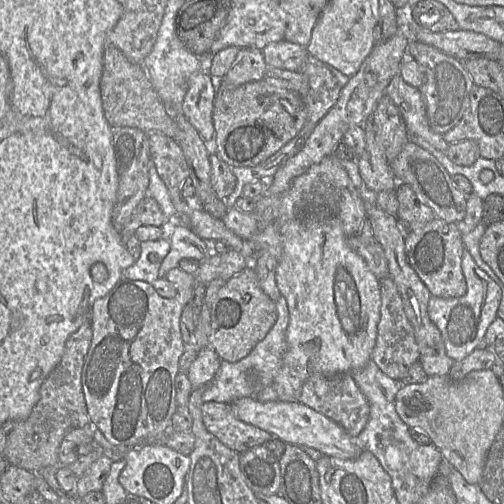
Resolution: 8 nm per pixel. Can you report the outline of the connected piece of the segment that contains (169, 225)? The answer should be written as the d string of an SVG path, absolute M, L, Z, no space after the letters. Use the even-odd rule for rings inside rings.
M167 221L161 226L163 235L160 239L141 242L139 258L123 271L121 279L142 280L150 284L157 280L160 265L170 250L170 237L175 226L175 221Z

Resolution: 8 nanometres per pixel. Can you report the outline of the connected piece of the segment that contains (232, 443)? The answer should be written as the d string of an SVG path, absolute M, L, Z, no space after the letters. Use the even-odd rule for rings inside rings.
M204 402L201 410L206 429L224 445L239 453L264 445L273 437L269 432L238 419L230 404Z

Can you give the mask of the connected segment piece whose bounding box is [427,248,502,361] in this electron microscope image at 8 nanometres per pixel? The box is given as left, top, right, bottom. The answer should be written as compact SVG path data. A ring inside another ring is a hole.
M465 248L462 271L466 279L466 293L455 298L431 296L427 307L429 318L441 332L446 354L454 361L464 359L481 346L488 327L497 316L502 298L502 291L498 284L476 264Z

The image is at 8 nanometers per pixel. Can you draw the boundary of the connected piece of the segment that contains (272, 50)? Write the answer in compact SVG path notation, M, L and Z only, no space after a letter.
M285 40L268 44L262 52L267 65L297 72L309 55L306 47Z

